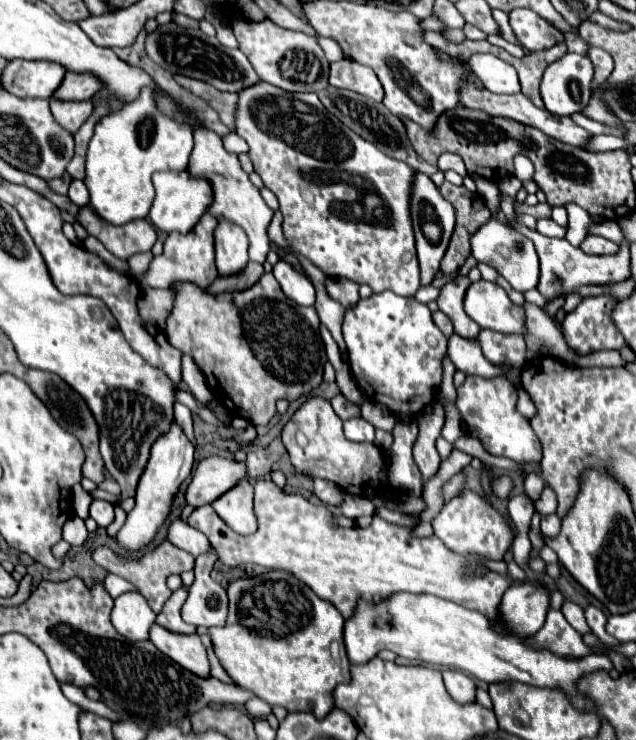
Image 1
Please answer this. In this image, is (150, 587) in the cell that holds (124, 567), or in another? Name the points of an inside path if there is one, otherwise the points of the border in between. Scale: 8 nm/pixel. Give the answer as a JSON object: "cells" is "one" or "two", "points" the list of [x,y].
{"cells":"one","points":[[139,573]]}

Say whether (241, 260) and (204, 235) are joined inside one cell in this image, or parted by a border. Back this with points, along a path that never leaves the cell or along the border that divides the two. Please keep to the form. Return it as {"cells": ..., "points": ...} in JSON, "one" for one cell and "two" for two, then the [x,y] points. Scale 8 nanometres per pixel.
{"cells":"two","points":[[217,217],[218,227],[214,230],[214,240],[215,265],[219,275]]}

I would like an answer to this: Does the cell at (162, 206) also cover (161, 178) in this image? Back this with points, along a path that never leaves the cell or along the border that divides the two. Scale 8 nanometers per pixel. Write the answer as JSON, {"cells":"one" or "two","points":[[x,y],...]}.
{"cells":"one","points":[[161,193]]}

